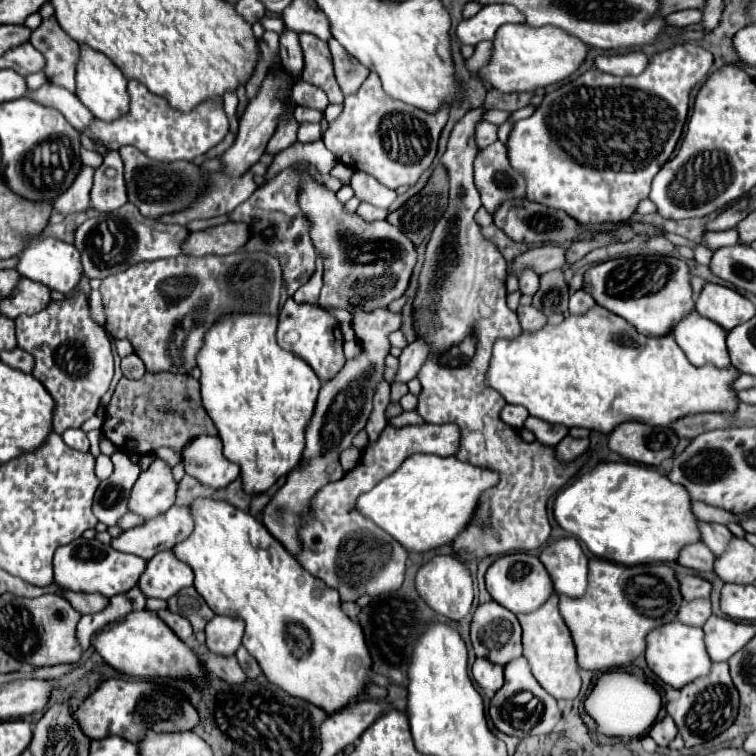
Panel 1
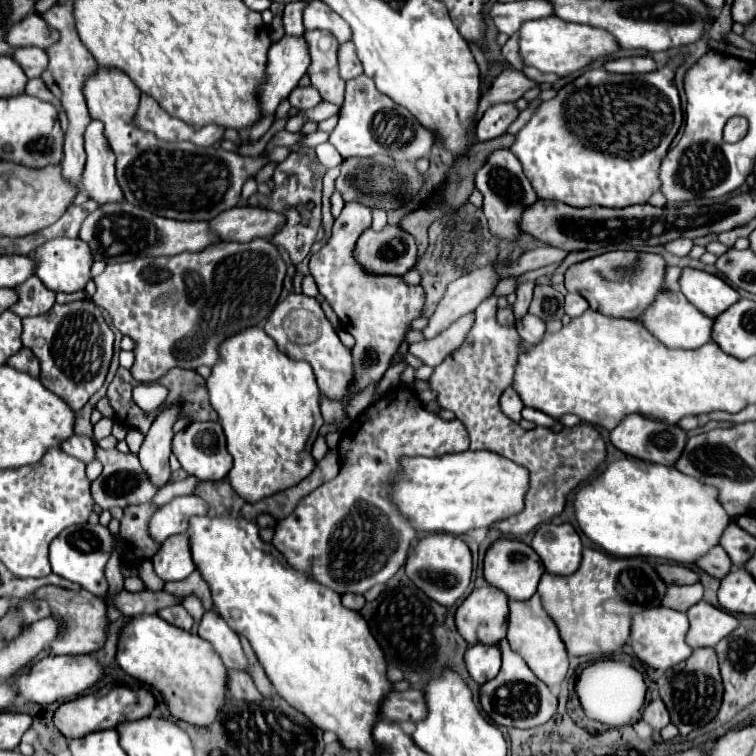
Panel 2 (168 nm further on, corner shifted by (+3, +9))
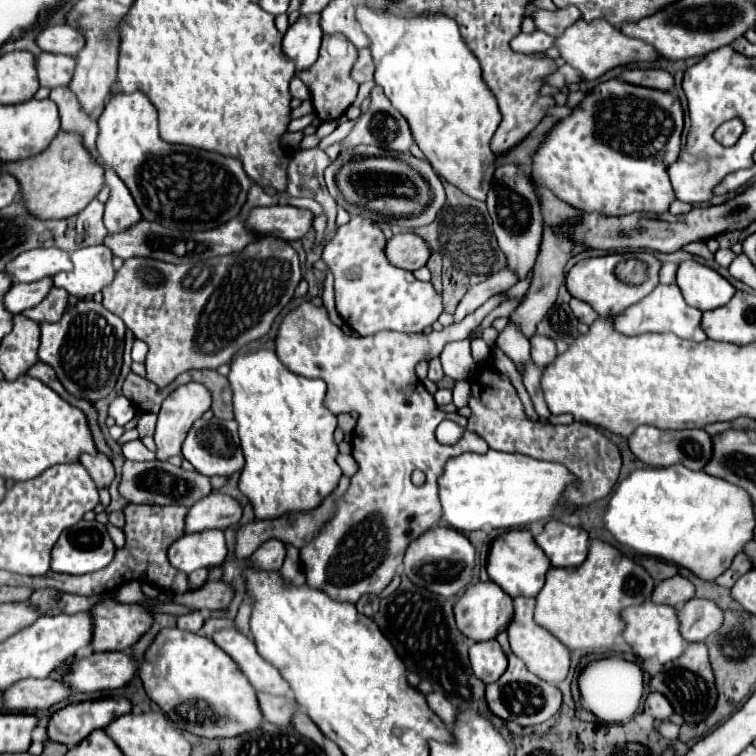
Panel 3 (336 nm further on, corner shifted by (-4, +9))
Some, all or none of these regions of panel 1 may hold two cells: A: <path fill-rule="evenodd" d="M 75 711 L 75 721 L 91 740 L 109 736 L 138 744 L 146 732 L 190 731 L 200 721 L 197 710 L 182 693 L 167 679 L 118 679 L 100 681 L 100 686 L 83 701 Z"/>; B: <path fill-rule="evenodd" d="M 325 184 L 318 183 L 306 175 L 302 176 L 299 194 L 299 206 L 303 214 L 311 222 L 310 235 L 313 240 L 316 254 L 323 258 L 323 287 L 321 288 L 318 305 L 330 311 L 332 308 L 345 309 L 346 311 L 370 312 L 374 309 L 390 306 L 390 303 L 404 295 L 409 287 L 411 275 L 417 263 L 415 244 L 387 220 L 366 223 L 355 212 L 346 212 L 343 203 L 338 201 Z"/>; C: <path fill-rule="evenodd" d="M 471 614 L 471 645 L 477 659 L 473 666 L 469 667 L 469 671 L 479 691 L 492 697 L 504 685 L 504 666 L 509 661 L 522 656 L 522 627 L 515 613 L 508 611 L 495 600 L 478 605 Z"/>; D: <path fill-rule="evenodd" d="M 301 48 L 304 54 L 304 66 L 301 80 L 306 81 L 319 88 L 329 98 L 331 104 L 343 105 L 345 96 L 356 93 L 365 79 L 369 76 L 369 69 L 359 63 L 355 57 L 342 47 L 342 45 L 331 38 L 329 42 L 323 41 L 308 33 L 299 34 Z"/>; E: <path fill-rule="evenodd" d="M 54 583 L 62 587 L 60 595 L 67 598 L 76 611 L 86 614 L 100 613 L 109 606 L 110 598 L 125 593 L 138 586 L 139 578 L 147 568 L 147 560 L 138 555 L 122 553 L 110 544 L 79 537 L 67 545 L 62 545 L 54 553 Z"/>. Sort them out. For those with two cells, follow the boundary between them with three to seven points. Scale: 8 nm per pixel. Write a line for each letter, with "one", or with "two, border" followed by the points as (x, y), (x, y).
A: one
B: one
C: two, border (477, 658), (485, 657), (503, 666)
D: two, border (328, 42), (327, 48), (331, 54), (334, 77), (344, 96)
E: two, border (63, 589), (67, 588), (80, 592), (99, 592), (109, 598)

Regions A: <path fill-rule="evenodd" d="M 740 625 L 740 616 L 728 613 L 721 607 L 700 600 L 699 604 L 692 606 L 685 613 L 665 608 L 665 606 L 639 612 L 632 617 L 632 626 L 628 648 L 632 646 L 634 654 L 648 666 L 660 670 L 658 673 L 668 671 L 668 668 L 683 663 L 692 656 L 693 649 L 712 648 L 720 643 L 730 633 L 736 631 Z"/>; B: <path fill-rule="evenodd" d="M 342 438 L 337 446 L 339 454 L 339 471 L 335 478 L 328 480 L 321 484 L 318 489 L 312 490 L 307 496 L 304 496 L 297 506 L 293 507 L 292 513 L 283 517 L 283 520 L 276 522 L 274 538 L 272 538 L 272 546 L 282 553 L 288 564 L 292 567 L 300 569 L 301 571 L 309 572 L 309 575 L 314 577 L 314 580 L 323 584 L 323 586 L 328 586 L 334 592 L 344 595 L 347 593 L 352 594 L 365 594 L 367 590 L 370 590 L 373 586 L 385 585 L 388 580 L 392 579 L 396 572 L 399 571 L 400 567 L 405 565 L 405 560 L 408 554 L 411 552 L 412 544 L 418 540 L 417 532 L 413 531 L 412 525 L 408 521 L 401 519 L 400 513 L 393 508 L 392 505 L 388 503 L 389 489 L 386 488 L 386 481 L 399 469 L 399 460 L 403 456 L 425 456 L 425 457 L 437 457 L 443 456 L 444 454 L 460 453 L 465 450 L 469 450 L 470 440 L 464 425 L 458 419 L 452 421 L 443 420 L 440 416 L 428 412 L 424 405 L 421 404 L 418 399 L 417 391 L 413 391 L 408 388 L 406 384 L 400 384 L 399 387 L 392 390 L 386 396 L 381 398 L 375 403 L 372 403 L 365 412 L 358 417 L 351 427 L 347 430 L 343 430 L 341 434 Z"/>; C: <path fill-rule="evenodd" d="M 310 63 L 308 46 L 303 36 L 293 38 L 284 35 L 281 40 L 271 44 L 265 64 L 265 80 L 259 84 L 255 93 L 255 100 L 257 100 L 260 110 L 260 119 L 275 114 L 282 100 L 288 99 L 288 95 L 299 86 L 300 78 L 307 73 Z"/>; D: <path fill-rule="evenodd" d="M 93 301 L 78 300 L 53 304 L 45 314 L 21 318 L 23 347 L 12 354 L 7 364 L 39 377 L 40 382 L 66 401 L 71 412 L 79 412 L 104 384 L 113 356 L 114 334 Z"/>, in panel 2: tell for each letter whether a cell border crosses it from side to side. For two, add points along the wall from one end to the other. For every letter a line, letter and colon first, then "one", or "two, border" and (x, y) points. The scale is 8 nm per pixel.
A: two, border (685, 612), (689, 622), (686, 642), (693, 648)
B: one
C: one
D: two, border (23, 347), (26, 346), (39, 363), (39, 376)

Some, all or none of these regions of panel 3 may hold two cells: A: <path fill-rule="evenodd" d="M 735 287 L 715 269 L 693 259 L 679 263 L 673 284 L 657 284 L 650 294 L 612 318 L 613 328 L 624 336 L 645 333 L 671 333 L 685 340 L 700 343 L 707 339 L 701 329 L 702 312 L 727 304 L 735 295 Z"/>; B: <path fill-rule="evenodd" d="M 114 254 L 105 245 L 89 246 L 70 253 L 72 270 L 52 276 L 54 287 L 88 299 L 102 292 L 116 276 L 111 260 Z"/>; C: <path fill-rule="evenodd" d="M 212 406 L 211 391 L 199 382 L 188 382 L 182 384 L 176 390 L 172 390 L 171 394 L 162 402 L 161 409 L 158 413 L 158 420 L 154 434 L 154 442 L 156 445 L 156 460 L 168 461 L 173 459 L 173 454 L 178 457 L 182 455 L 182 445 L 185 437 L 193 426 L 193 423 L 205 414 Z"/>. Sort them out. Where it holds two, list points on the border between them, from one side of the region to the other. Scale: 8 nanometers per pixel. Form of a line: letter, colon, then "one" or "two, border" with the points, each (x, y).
A: two, border (676, 282), (682, 297), (690, 305), (702, 311)
B: one
C: one

